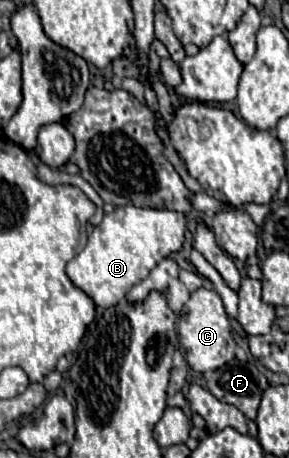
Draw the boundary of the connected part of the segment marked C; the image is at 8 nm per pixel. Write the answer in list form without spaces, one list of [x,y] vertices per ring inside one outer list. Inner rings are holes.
[[[199,288],[191,294],[187,304],[181,310],[181,322],[179,322],[179,344],[185,350],[185,358],[189,366],[195,372],[209,372],[215,368],[221,368],[229,360],[235,358],[235,340],[229,326],[229,318],[225,312],[225,306],[215,290]]]

